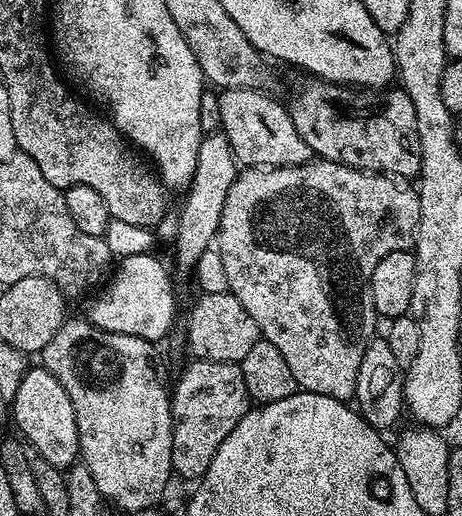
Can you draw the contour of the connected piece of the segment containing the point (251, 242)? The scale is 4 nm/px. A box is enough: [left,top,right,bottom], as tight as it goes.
[215,158,421,402]

